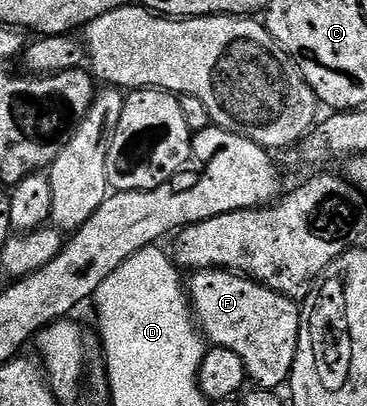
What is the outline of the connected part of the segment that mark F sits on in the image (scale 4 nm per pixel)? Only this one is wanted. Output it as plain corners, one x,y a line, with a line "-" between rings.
203,268
195,271
188,280
188,299
192,305
194,319
205,339
215,348
227,348
244,362
247,377
257,387
278,390
289,381
290,371
296,358
298,339
300,338
299,305
286,296
266,288
253,278
247,278
236,272
227,272
225,268

